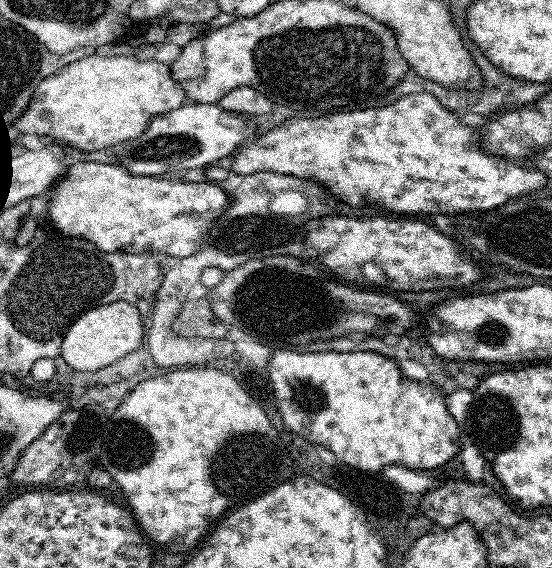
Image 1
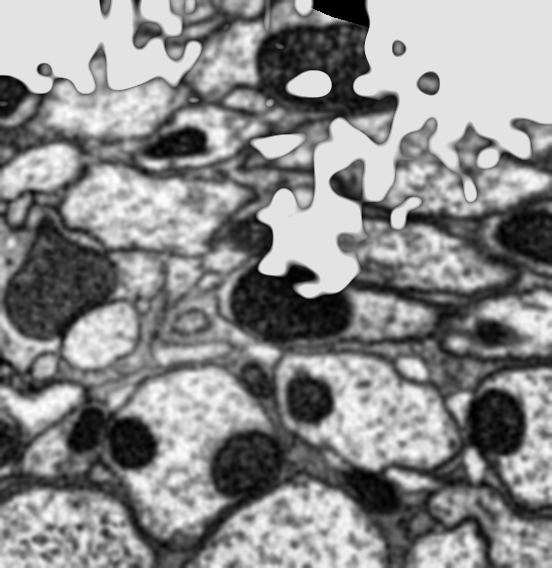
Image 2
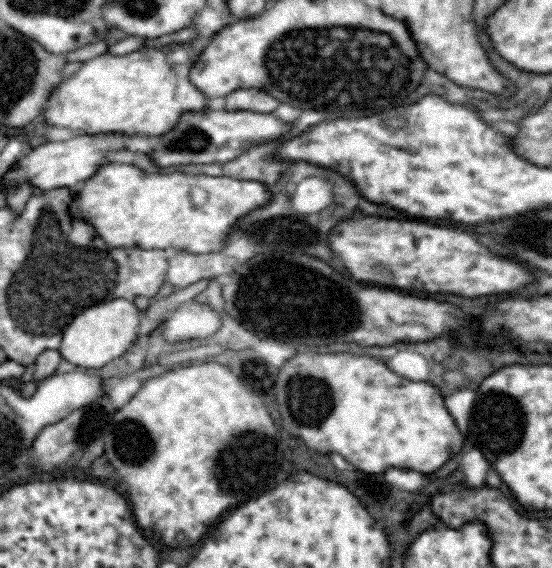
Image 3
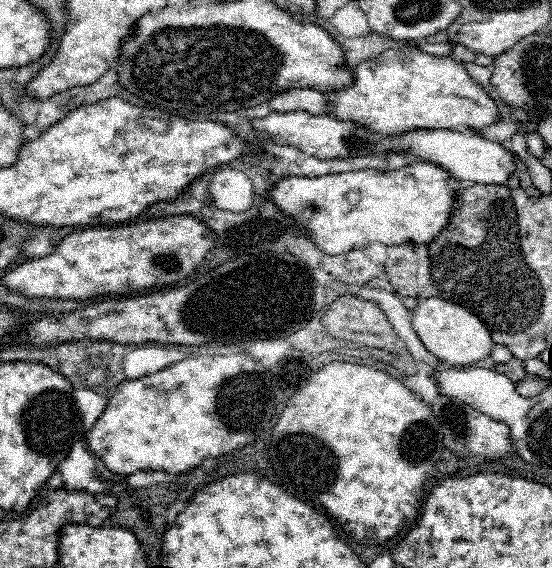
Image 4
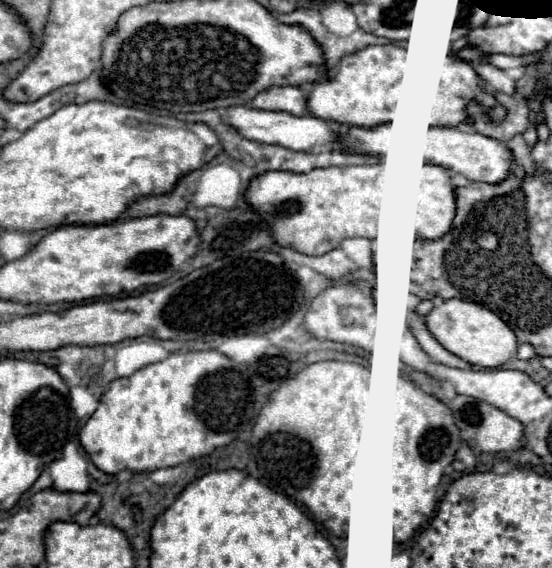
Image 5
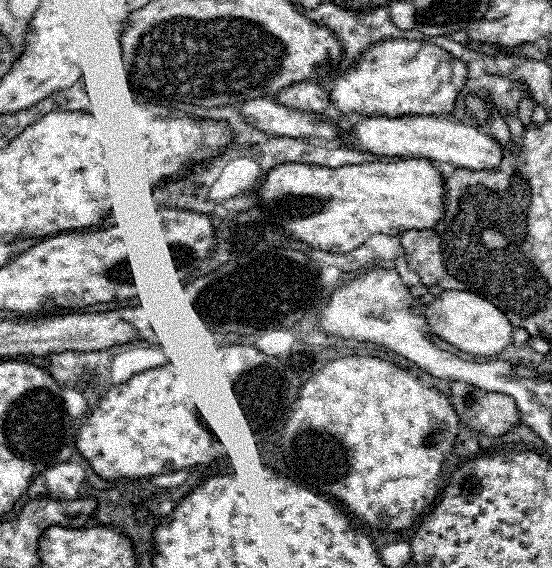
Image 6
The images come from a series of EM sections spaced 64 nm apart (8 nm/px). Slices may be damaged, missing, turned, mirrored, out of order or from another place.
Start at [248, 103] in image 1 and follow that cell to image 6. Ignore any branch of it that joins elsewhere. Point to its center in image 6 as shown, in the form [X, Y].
[312, 96]

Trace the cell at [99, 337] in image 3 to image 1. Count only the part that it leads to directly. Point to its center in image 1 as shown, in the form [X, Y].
[102, 336]

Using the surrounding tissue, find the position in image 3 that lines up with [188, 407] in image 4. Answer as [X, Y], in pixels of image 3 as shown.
[363, 407]

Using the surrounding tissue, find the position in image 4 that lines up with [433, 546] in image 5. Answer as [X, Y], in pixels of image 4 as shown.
[416, 544]

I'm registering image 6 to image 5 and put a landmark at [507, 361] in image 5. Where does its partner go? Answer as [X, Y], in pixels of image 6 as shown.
[503, 350]

